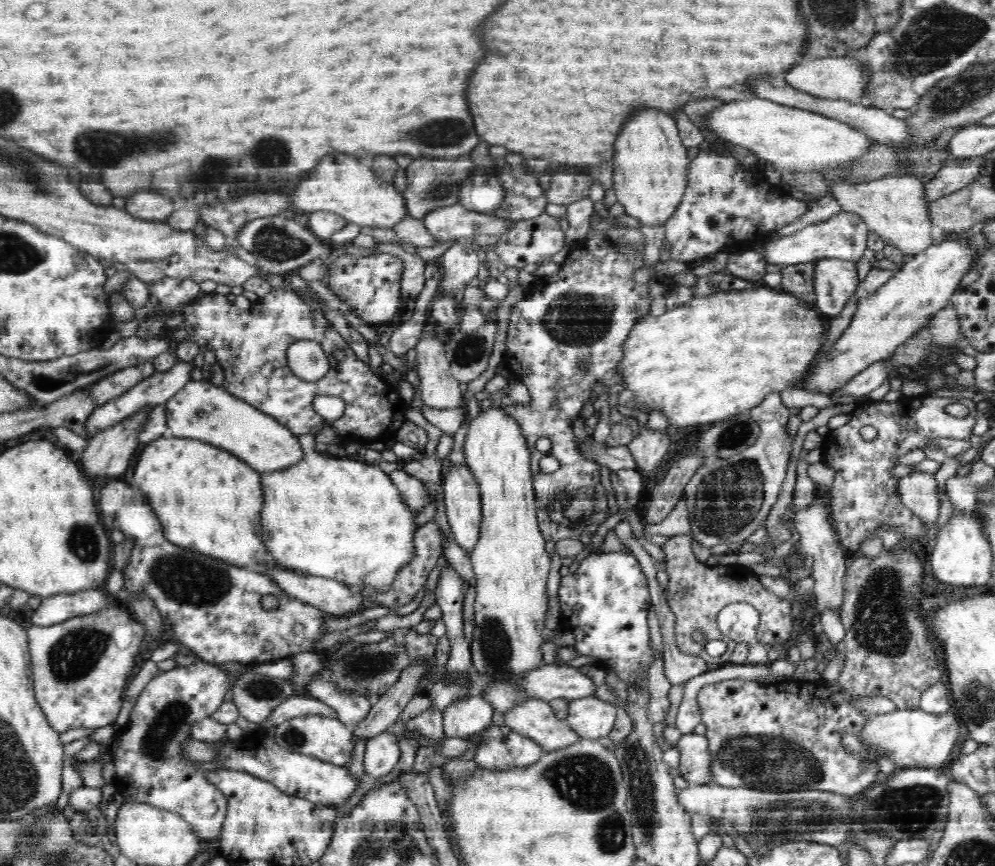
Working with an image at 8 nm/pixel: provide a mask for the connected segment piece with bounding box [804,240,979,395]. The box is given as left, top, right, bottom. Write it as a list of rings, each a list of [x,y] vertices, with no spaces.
[[[944,240],[930,246],[922,253],[908,258],[904,266],[895,270],[894,277],[874,294],[862,297],[842,338],[836,342],[830,356],[816,364],[804,388],[810,392],[822,390],[827,395],[836,388],[840,390],[870,364],[892,357],[934,314],[950,306],[952,294],[959,289],[972,266],[975,266],[974,256],[979,252],[967,243],[964,240]]]

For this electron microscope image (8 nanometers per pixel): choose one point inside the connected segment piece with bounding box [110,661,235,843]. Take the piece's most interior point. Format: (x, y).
(149, 764)

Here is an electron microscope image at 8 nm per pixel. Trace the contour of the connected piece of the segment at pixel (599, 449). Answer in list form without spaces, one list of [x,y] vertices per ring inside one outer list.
[[[592,436],[591,439],[592,442],[587,443],[576,440],[576,448],[580,453],[584,453],[584,457],[606,466],[611,471],[622,470],[622,468],[636,470],[636,461],[633,460],[628,445],[608,447],[597,443]]]

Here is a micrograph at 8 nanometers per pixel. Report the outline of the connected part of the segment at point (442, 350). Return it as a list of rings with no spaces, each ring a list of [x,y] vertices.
[[[421,334],[416,349],[416,365],[419,388],[424,405],[430,408],[458,408],[462,406],[462,392],[449,369],[445,343],[436,335]]]

